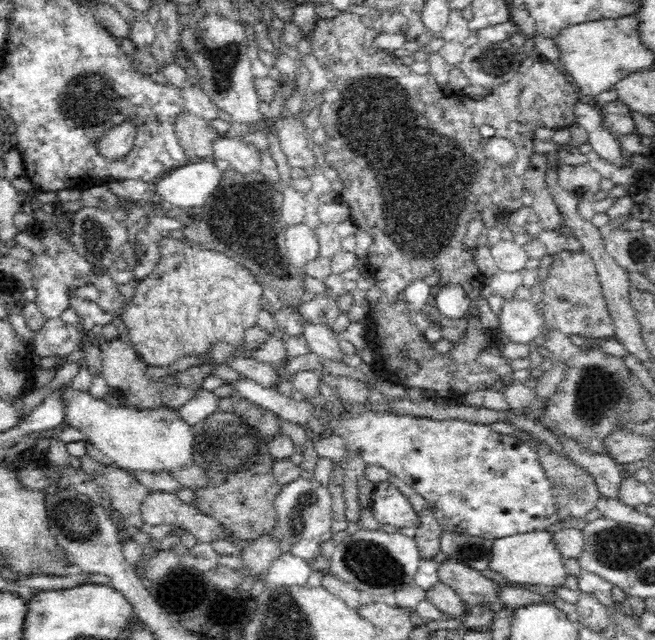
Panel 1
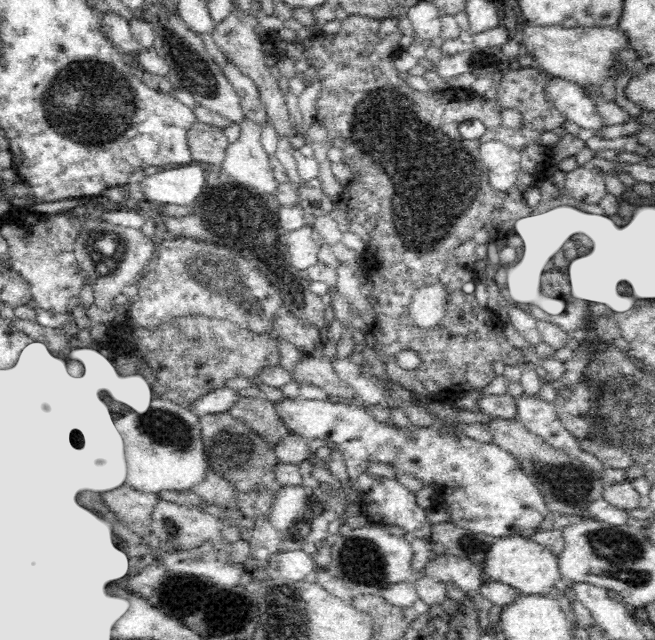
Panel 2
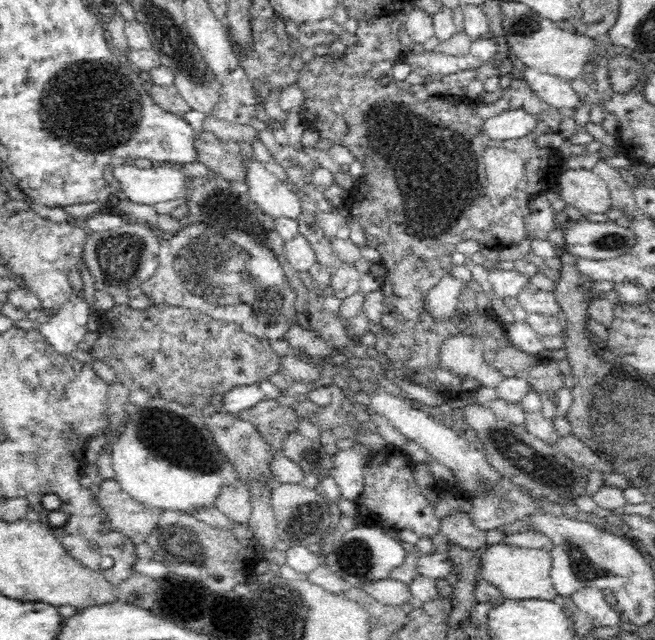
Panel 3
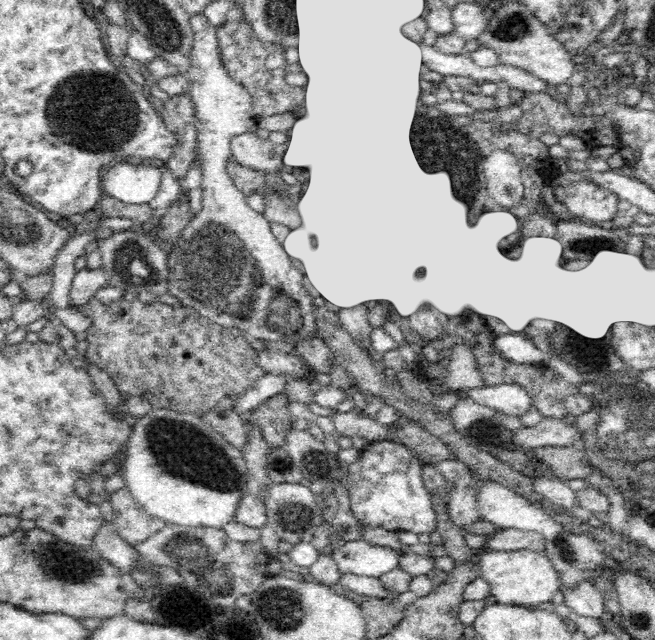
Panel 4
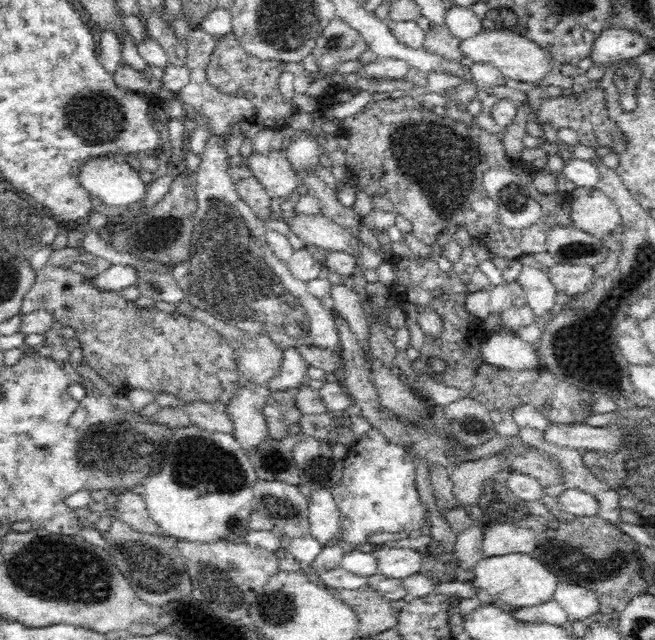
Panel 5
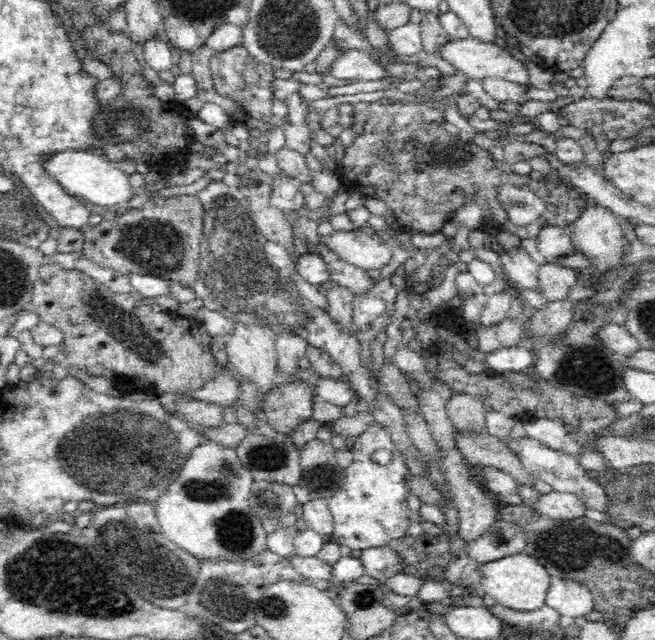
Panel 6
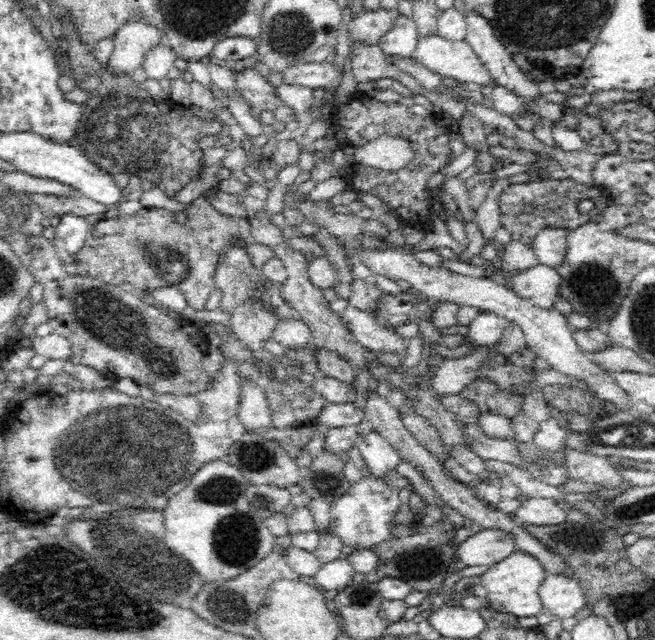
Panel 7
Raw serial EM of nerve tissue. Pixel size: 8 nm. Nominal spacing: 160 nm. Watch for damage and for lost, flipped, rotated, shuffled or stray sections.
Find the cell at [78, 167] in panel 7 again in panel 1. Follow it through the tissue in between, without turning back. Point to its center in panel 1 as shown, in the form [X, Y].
[191, 186]

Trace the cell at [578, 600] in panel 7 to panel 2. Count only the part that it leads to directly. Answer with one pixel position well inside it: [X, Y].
[617, 619]

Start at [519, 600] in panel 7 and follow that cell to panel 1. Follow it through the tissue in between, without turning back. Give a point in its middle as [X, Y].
[531, 558]

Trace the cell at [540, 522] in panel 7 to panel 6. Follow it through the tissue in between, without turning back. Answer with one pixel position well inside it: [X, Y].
[564, 506]

